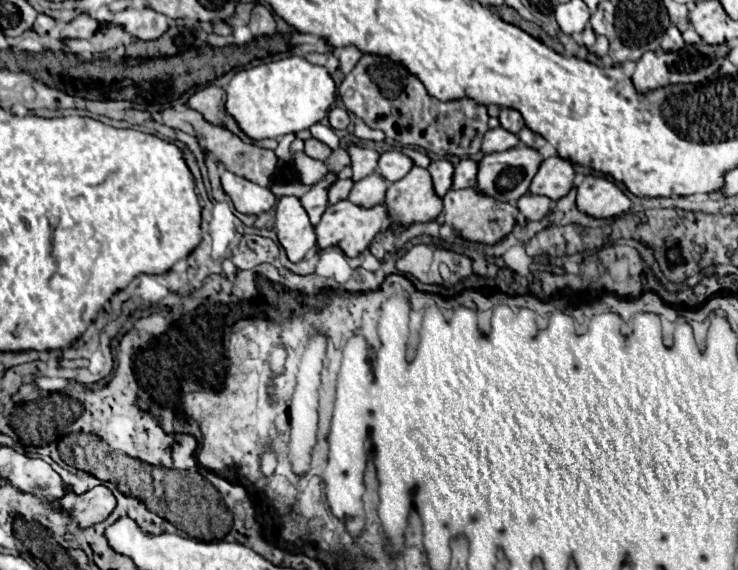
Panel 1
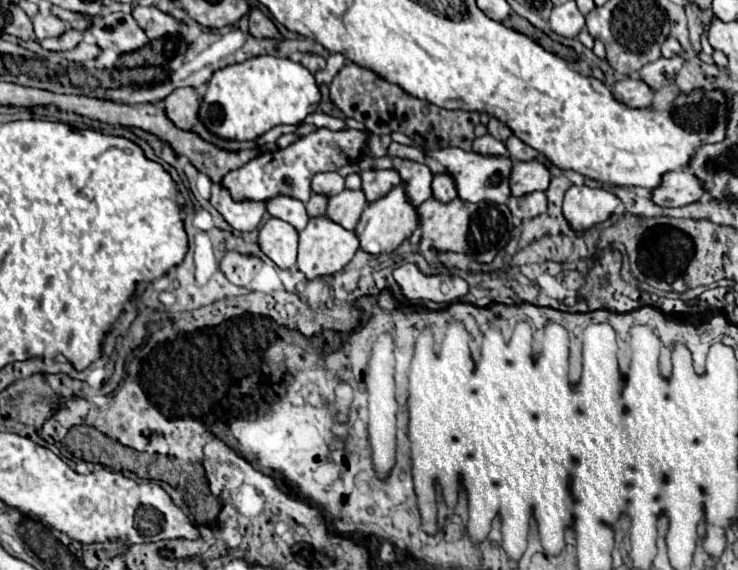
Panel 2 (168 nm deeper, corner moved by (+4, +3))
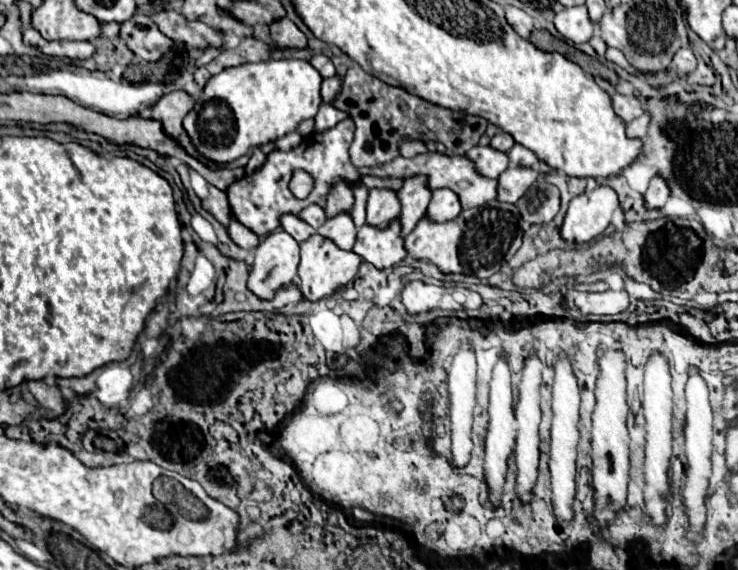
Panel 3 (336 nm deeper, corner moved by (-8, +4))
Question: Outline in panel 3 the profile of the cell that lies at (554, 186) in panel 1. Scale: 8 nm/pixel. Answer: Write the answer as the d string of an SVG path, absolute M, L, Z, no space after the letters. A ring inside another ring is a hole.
M506 168L498 176L498 200L514 204L538 180L538 172L530 168Z

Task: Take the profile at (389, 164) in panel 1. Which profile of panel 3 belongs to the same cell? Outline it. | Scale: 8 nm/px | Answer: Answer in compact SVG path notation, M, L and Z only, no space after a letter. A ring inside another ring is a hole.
M370 190L366 204L366 222L376 228L388 228L400 214L400 200L392 190Z

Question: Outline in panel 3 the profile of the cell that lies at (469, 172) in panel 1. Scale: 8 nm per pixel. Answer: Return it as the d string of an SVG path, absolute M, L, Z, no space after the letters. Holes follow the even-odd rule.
M444 188L444 190L434 190L432 192L432 200L428 204L428 210L426 210L426 216L428 220L436 220L436 222L448 222L448 220L454 220L458 214L460 214L460 202L458 202L458 196Z

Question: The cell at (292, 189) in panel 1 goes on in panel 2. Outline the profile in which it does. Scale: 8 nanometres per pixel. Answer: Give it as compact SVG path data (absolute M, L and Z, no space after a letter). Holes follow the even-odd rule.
M318 173L312 179L312 191L314 193L324 193L328 197L340 193L344 189L344 177L338 173Z

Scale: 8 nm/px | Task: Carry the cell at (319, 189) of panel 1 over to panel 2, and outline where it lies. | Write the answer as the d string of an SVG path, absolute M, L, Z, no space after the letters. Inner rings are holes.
M280 195L280 197L272 197L272 201L266 203L268 213L272 217L280 217L288 223L292 223L298 231L302 231L308 225L308 213L304 213L304 203L296 201L294 197L288 195Z

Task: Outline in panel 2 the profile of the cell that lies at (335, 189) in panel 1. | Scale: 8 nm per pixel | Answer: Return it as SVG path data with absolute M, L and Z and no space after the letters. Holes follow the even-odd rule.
M312 193L310 201L306 203L306 211L310 217L316 217L316 215L322 215L328 207L328 197L322 195L322 193Z

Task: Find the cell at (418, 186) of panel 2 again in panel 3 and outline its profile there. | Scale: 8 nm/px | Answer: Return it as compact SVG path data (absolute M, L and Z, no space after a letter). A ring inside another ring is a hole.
M414 176L404 182L404 186L398 190L400 192L400 234L408 236L412 228L424 218L428 202L430 202L430 188L424 176Z

